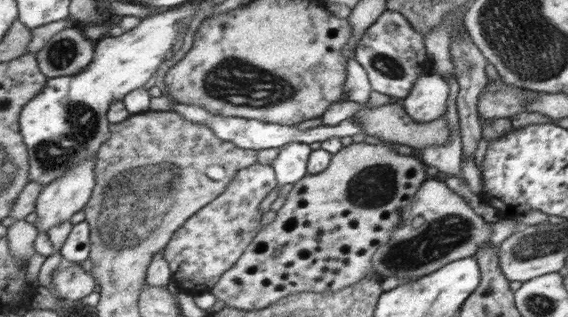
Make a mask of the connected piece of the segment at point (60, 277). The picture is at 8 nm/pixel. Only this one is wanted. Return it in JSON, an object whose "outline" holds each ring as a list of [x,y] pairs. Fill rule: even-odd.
{"outline":[[[77,262],[71,263],[67,268],[54,271],[52,283],[57,295],[75,301],[90,296],[98,287],[97,279]]]}

